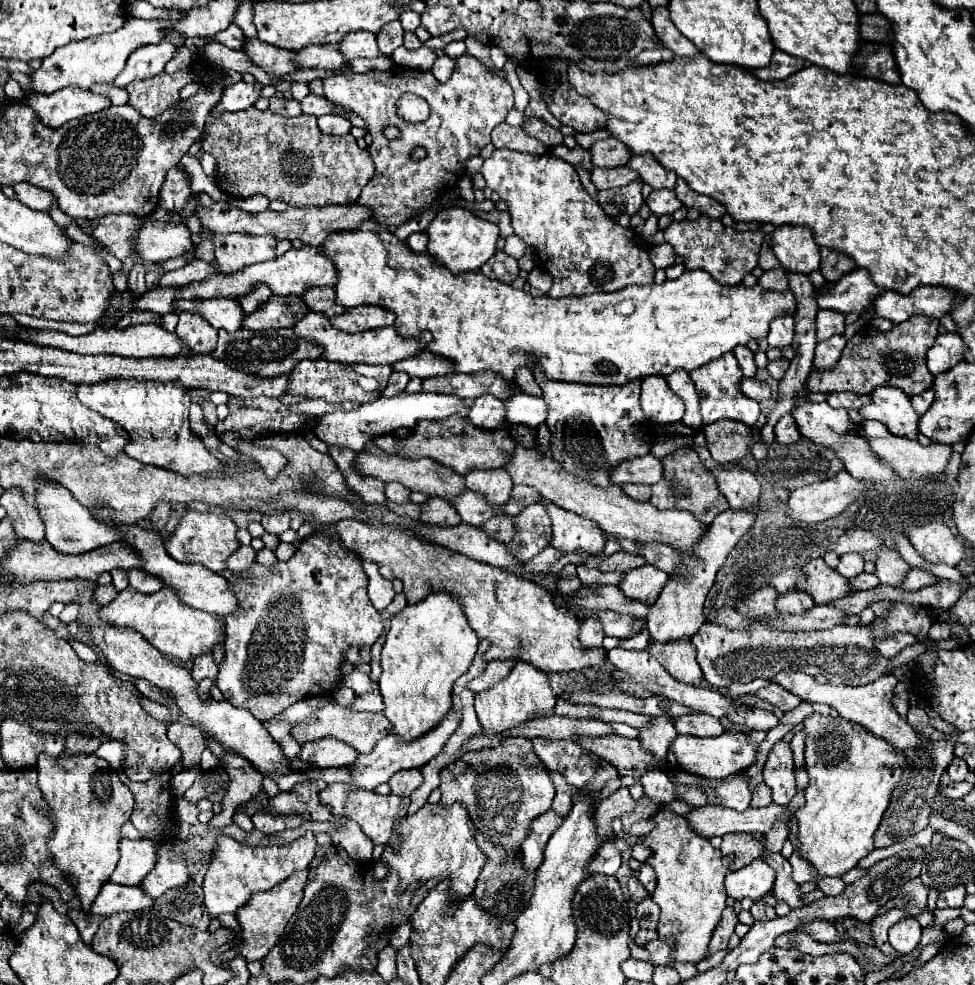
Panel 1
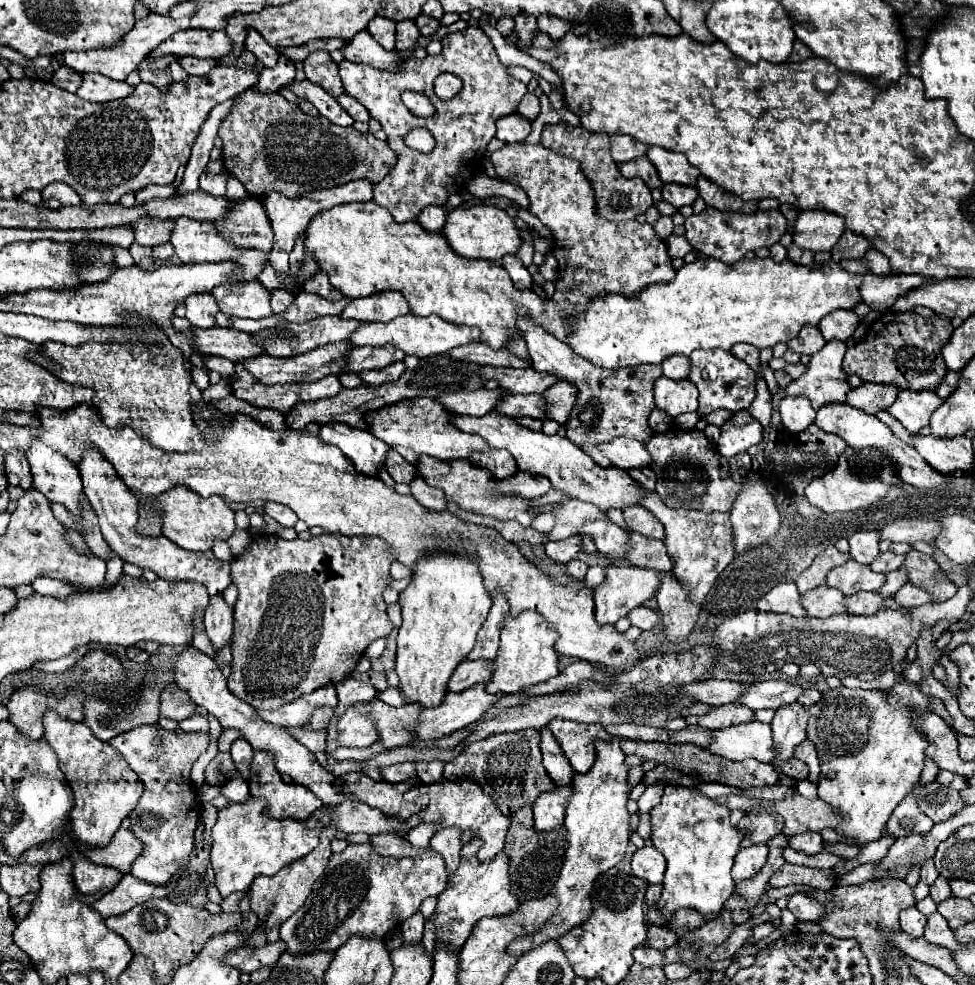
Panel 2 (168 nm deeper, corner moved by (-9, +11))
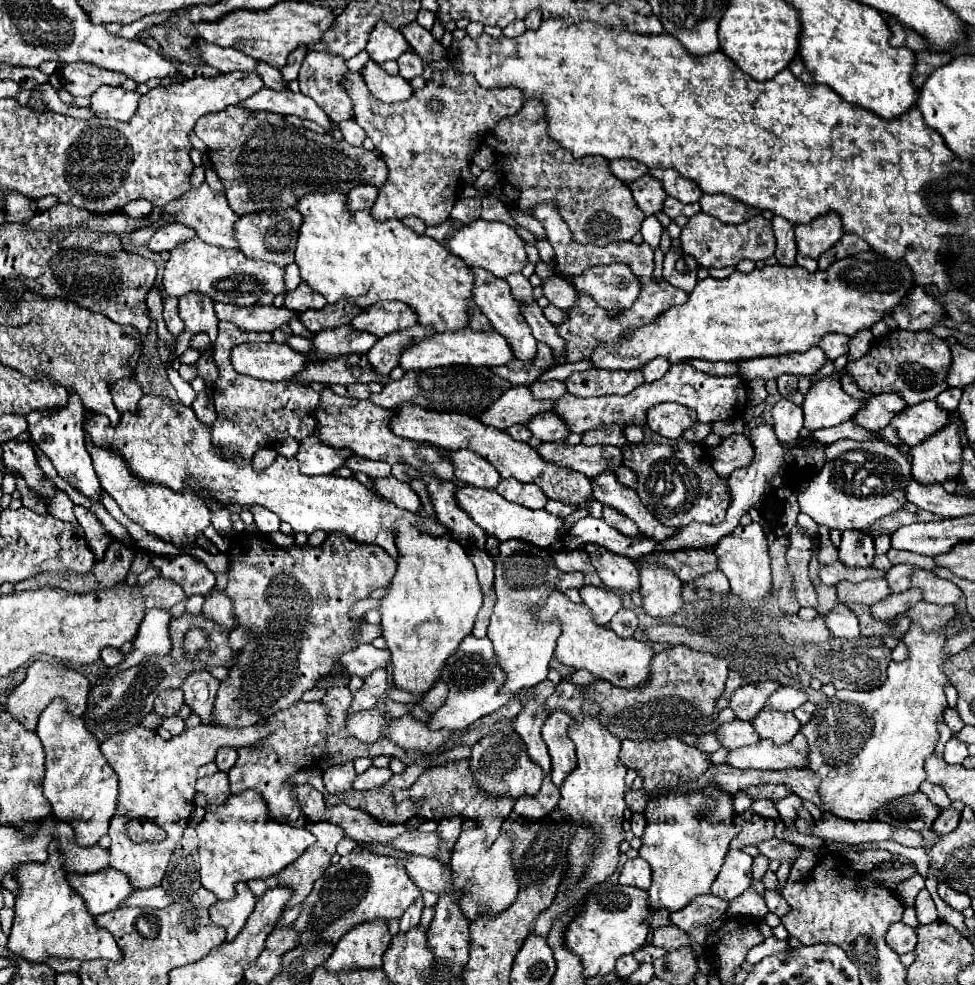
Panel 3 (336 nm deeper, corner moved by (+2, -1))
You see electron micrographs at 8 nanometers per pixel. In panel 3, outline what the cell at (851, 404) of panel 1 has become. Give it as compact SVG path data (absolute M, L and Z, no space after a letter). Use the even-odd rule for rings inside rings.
M898 393L874 395L872 399L868 399L868 407L864 407L864 411L860 411L860 415L856 415L856 419L852 421L864 429L878 431L884 429L892 421L892 417L902 413L904 409L908 409L908 403Z

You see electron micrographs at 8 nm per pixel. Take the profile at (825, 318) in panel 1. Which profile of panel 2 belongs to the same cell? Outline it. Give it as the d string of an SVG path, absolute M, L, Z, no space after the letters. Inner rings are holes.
M837 309L819 321L819 329L825 341L831 341L831 339L847 341L853 335L857 325L859 325L857 315L847 309Z

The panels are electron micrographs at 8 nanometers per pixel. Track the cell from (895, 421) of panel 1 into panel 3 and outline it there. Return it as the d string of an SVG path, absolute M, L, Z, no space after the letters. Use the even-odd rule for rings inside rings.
M924 401L896 415L896 419L892 419L890 425L896 427L898 435L904 439L906 445L914 447L920 441L926 441L928 437L944 429L948 423L950 411L942 409L936 401Z

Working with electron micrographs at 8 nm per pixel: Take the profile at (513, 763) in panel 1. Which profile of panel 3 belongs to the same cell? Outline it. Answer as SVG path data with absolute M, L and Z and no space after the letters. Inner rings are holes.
M496 731L494 735L486 735L482 737L474 747L472 747L472 755L470 755L470 771L474 773L476 783L480 785L480 789L488 791L488 793L496 793L496 795L510 795L514 799L518 799L520 795L536 795L544 773L542 769L532 763L532 759L526 753L526 743L512 731L512 733L502 733Z

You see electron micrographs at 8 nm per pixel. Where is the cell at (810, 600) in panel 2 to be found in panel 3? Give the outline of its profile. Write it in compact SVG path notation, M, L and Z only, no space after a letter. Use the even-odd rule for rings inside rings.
M836 605L830 615L826 615L828 629L832 631L834 637L846 637L846 639L856 639L860 637L860 623L858 617L846 609L844 605Z

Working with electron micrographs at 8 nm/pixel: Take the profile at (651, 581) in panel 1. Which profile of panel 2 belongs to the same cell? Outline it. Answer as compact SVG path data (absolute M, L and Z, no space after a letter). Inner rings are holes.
M609 565L607 567L607 577L605 581L595 589L593 597L595 597L595 619L599 625L607 625L607 623L617 623L617 619L625 617L627 611L645 605L649 599L653 599L661 587L663 581L663 571L657 569L643 569L643 567L635 567L635 565L625 565L625 567L617 567L617 565Z

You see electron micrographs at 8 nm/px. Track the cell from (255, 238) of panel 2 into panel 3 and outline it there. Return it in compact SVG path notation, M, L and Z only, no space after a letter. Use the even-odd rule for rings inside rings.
M202 183L200 187L192 187L188 191L188 195L182 195L180 199L174 199L172 203L168 203L168 207L162 209L162 219L158 223L152 223L148 227L140 227L136 229L128 241L134 243L134 245L146 245L150 241L150 237L160 229L164 227L170 219L174 219L176 223L182 223L186 227L192 227L196 231L196 235L204 241L204 243L210 243L210 245L218 245L218 247L224 247L224 249L236 249L236 241L232 239L232 227L238 219L238 215L230 209L228 201L226 201L226 195L224 193L216 193L210 189L208 183Z

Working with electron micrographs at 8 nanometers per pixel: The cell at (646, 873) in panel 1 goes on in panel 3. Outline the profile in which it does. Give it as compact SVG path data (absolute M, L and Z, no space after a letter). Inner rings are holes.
M628 859L620 871L620 879L622 885L634 885L640 889L648 889L650 887L650 865L642 859Z

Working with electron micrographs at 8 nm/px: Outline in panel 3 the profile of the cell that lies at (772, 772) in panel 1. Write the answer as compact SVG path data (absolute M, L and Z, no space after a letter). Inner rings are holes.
M762 709L756 719L752 719L752 725L756 733L762 739L772 739L776 745L784 745L792 741L792 737L800 731L800 721L794 717L794 713L774 711L774 709Z

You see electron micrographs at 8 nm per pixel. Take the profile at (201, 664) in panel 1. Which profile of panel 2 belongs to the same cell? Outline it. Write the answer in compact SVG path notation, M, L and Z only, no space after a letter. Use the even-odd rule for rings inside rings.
M221 595L211 597L205 611L205 629L211 645L219 651L231 639L233 633L233 609L223 601Z

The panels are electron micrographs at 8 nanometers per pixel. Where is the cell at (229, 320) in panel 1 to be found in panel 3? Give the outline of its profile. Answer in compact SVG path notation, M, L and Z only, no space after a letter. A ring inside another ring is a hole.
M214 303L218 319L228 319L248 331L274 331L282 325L288 325L292 317L298 317L296 311L274 305L254 305L254 307L232 307L226 303Z

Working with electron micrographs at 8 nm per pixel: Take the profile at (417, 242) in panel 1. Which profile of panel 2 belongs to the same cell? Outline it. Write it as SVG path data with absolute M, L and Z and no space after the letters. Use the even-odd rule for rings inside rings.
M425 207L423 213L417 217L417 223L429 231L429 233L435 233L435 231L441 231L443 227L443 219L447 217L447 211L443 207Z

